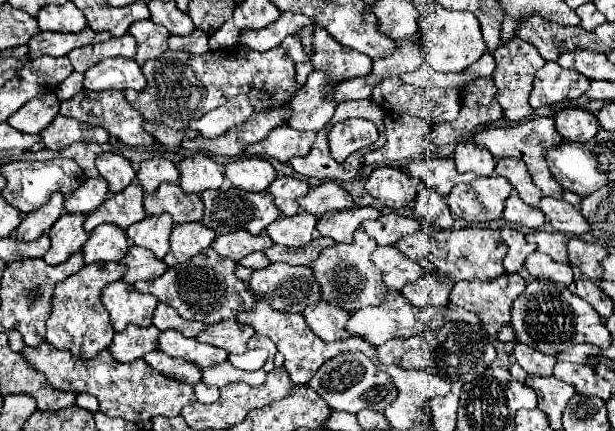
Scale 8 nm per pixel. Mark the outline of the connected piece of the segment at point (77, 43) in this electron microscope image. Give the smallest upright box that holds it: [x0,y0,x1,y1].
[28,27,110,59]

